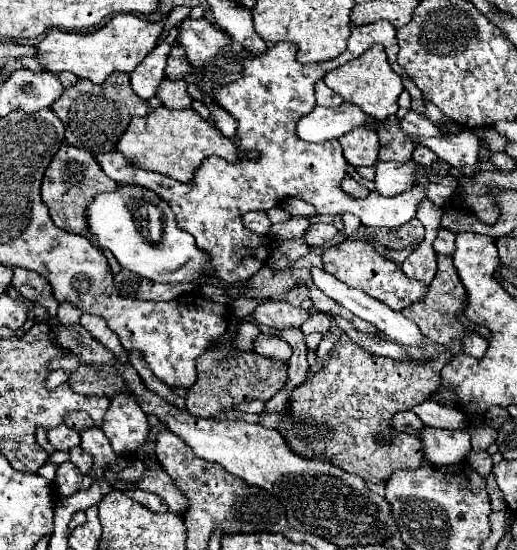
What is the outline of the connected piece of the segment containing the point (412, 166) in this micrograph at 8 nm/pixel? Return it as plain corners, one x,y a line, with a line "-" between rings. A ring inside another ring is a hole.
377,162
375,164
375,188
379,194
397,196
411,188
415,180
415,170
423,168
417,162
399,164
399,162

